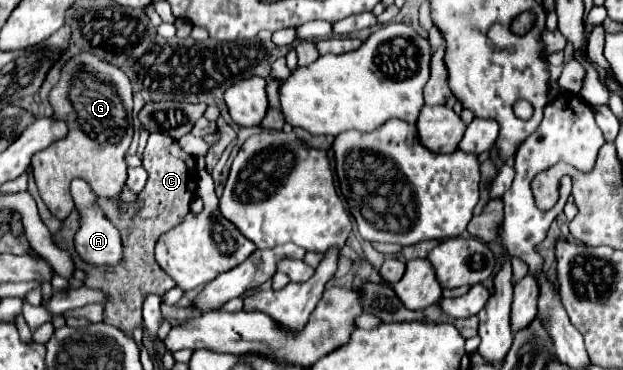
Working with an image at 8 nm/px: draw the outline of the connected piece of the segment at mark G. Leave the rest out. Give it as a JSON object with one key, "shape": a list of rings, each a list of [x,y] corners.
{"shape":[[[81,52],[79,56],[73,58],[73,66],[65,64],[65,68],[61,70],[59,82],[49,92],[49,104],[53,108],[51,120],[65,122],[69,132],[65,138],[57,140],[49,148],[37,152],[31,160],[31,166],[33,166],[35,182],[37,182],[43,202],[59,220],[65,220],[69,216],[69,212],[73,210],[73,200],[69,194],[69,184],[73,178],[79,178],[79,176],[87,178],[91,188],[95,188],[97,196],[119,196],[121,188],[125,186],[125,178],[127,178],[125,154],[127,154],[127,150],[131,146],[131,138],[133,138],[131,82],[119,68],[115,68],[115,64],[99,60],[97,56],[93,56],[89,52]]]}

